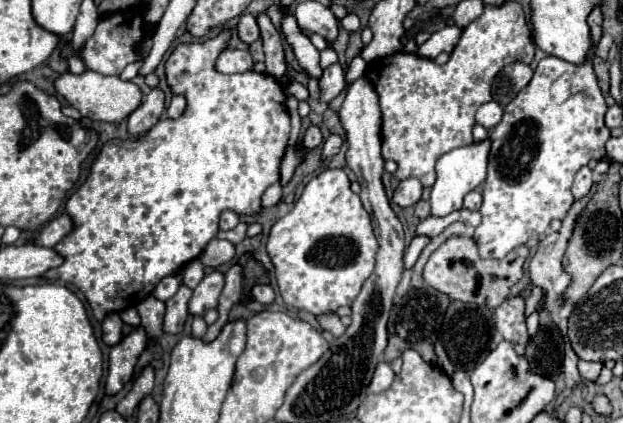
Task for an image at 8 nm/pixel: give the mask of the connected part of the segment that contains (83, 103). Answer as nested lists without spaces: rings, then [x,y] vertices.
[[[85,71],[83,75],[65,73],[55,81],[55,87],[83,117],[93,117],[95,121],[123,121],[143,103],[143,91],[133,81],[123,81],[117,75],[105,77],[95,71]]]

